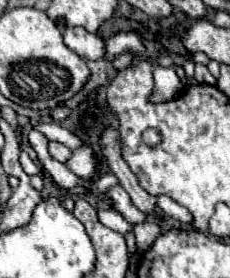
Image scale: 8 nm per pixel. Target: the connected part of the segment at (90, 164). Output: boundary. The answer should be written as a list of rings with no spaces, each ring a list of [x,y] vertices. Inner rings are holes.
[[[80,147],[72,153],[72,157],[66,161],[66,167],[80,175],[82,179],[90,179],[96,171],[96,159],[88,147]]]

